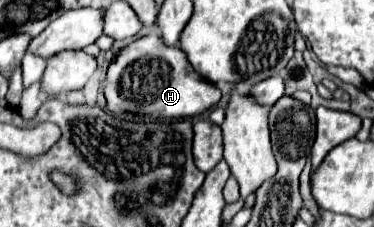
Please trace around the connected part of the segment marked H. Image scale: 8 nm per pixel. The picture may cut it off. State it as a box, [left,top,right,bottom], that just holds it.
[103,32,221,120]

